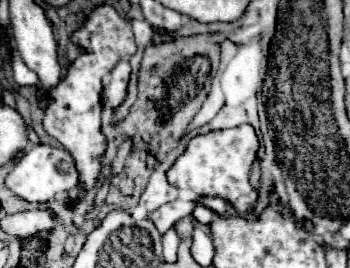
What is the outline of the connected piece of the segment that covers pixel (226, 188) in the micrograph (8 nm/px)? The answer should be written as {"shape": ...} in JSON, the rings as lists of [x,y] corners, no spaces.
{"shape":[[[241,124],[225,130],[211,130],[207,134],[199,134],[187,142],[183,154],[173,162],[167,172],[167,180],[171,186],[179,190],[191,190],[203,198],[223,198],[227,204],[235,208],[237,214],[253,212],[259,192],[251,186],[251,166],[257,160],[259,138],[251,124]]]}

